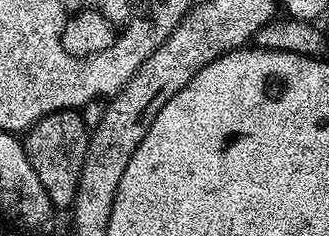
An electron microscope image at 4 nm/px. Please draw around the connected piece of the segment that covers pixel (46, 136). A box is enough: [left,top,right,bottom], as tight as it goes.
[23,109,90,210]

